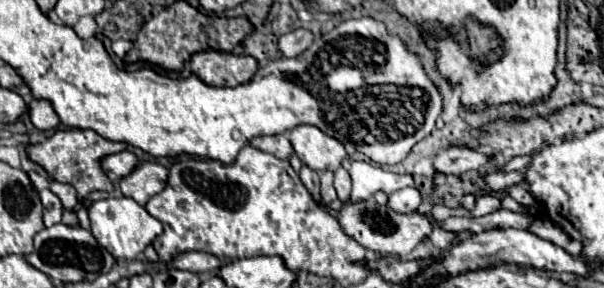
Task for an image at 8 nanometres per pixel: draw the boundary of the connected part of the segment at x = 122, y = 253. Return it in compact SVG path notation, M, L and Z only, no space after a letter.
M109 197L103 201L95 201L89 209L89 219L93 237L119 261L141 259L145 247L163 233L163 225L155 217L151 217L145 207L129 197Z

